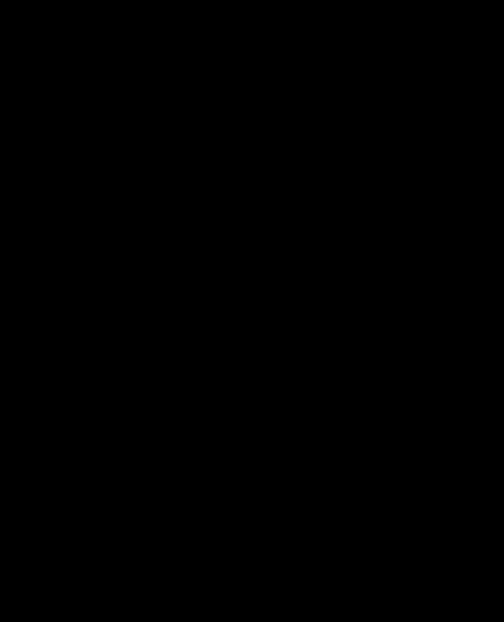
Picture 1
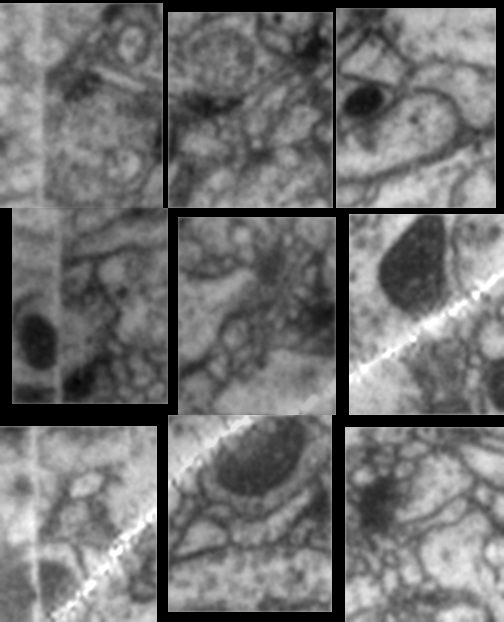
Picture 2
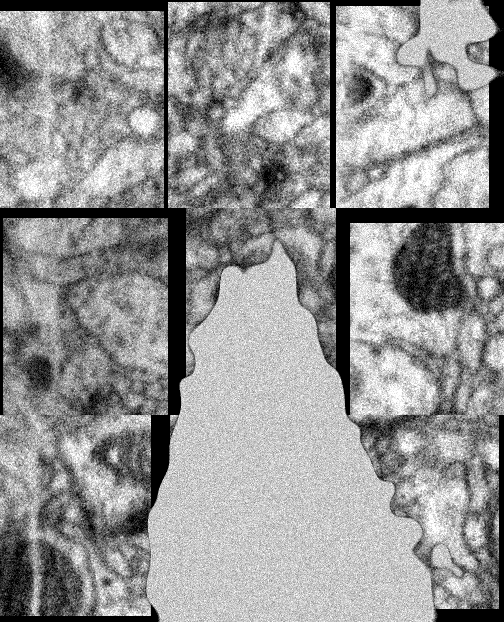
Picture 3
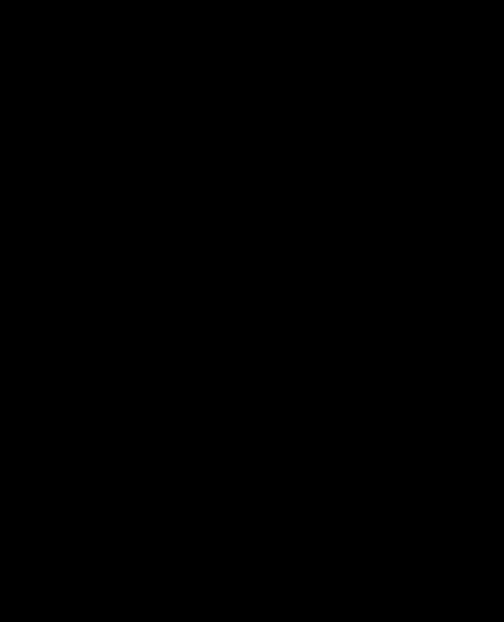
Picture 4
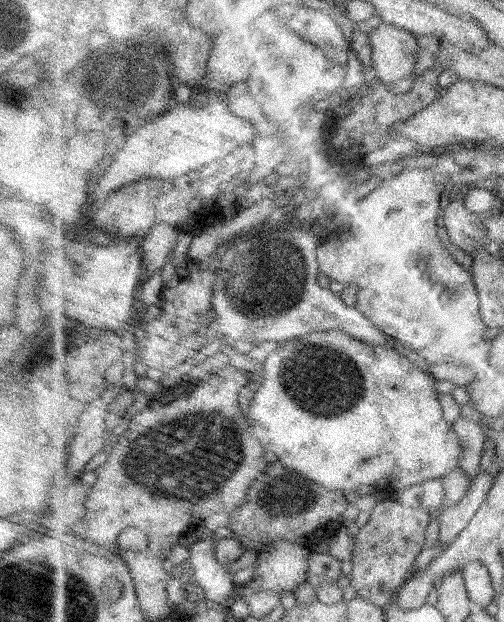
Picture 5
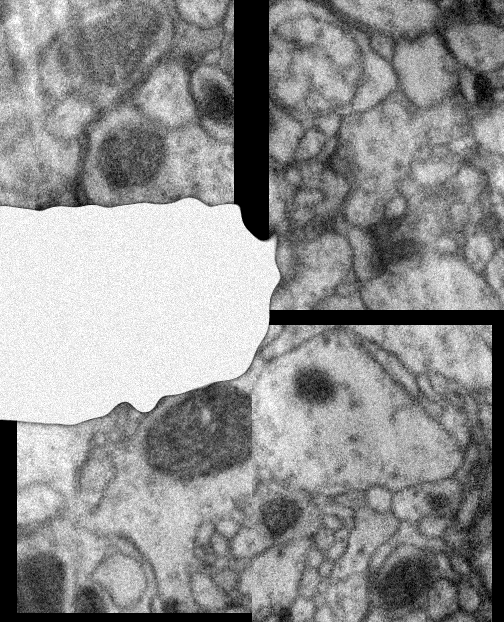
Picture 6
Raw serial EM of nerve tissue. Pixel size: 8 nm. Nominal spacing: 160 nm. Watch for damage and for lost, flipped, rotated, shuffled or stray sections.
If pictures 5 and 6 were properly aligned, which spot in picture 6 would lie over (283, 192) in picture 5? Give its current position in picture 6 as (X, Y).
(293, 182)

